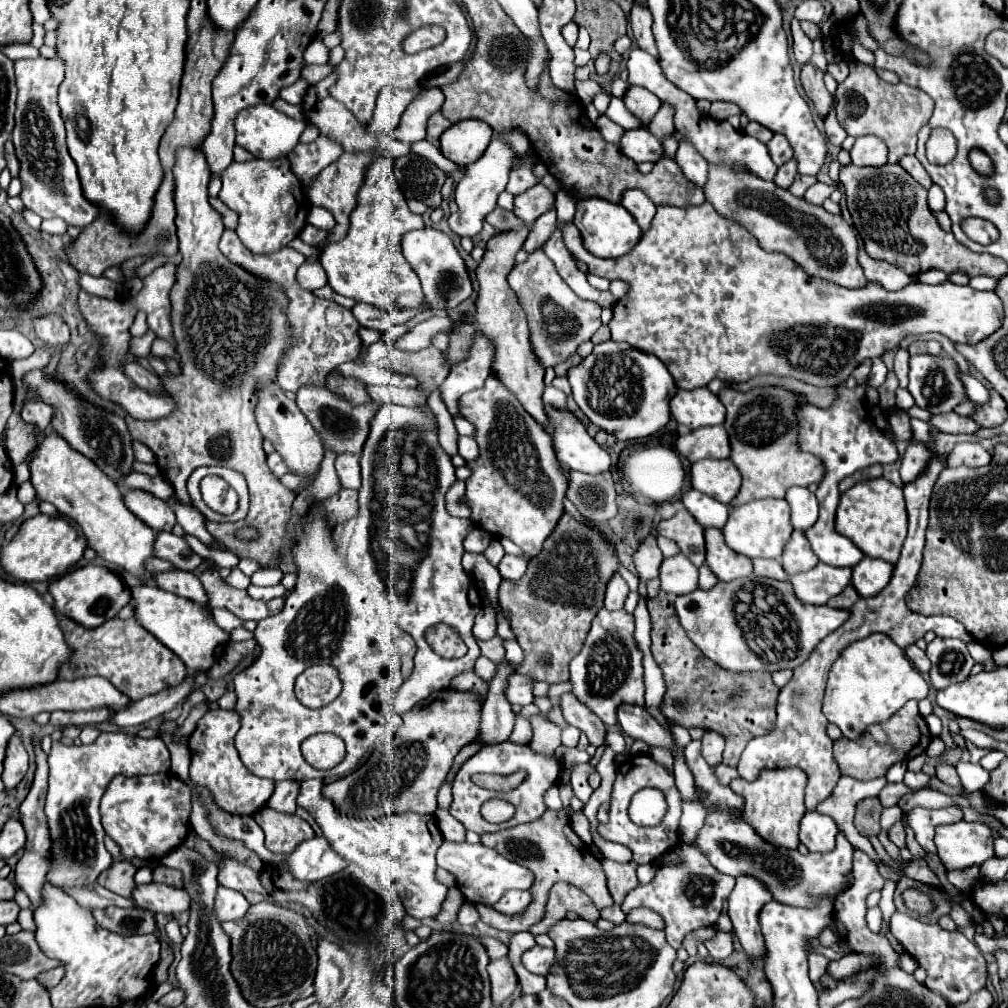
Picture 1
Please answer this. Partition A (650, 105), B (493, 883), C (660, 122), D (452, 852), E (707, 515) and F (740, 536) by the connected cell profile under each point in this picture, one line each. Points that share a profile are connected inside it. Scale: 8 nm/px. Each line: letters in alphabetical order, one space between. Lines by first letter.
A
B D
C
E
F

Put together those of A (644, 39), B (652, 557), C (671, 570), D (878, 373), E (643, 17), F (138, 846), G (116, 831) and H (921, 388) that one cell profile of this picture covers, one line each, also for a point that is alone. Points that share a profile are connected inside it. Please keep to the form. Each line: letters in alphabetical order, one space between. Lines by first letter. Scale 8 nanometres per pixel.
A E
B
C
D
F G
H

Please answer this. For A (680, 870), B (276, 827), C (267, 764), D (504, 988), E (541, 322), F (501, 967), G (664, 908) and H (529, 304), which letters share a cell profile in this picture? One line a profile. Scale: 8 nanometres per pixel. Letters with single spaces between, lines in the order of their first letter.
A G
B
C
D F
E H

